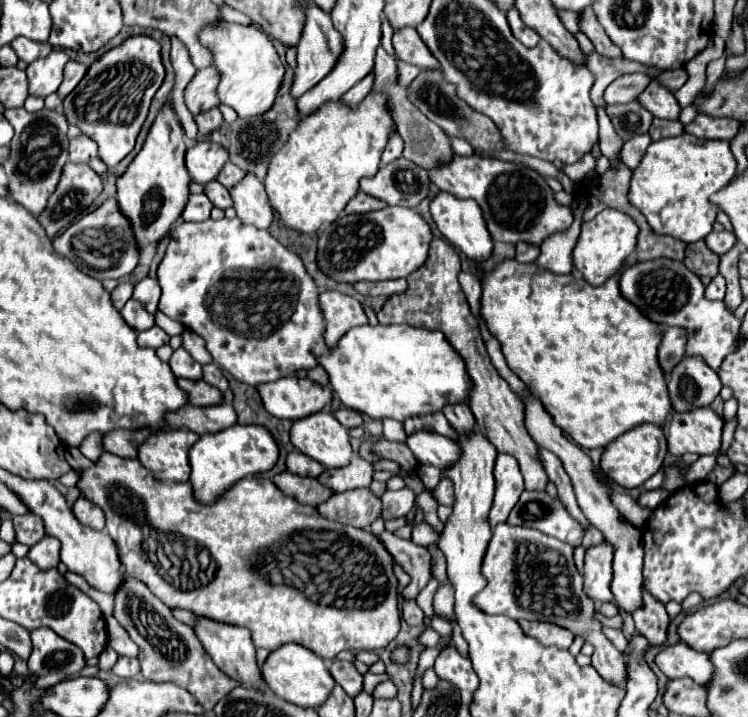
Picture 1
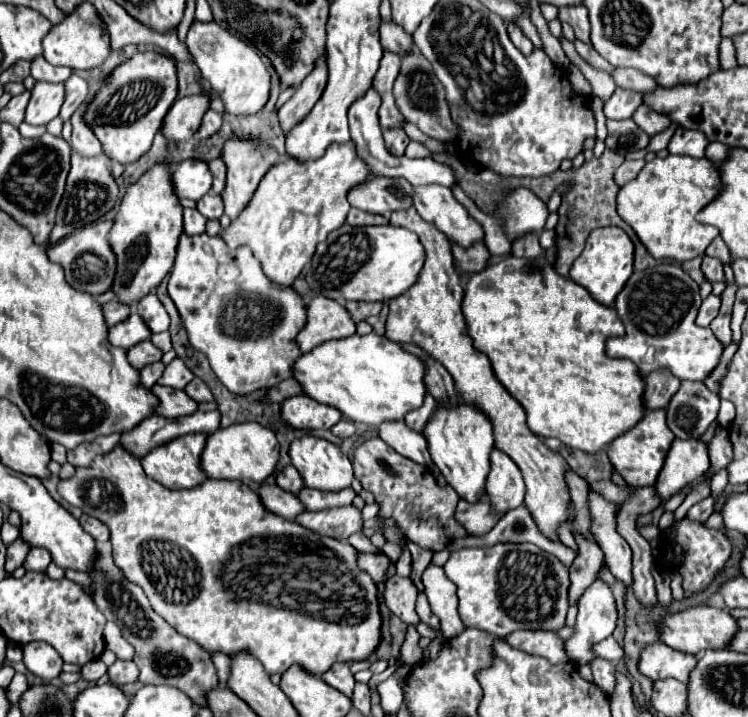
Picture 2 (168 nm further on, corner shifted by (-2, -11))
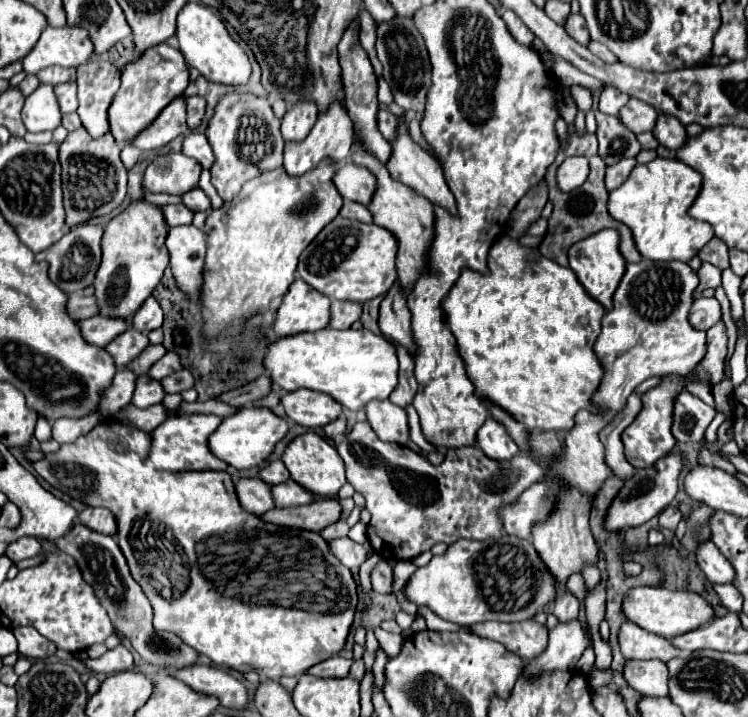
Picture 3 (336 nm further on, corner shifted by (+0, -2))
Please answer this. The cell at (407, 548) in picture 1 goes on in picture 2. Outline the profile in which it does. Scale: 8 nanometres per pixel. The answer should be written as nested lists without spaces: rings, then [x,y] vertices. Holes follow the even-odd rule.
[[[364,533],[352,535],[352,537],[348,539],[348,543],[350,543],[352,547],[356,547],[356,551],[360,551],[360,553],[382,553],[380,549],[376,549],[376,547],[372,545],[372,541],[370,541]]]

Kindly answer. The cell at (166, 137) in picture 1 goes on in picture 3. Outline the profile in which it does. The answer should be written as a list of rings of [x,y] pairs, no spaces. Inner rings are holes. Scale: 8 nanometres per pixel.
[[[146,200],[130,204],[108,222],[102,236],[102,262],[94,278],[94,296],[100,316],[130,318],[154,292],[168,266],[168,252],[164,248],[166,232],[160,206],[148,204]]]

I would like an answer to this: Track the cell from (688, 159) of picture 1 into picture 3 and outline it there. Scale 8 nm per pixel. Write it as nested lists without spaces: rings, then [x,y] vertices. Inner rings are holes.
[[[656,158],[650,164],[634,166],[628,180],[610,192],[608,212],[632,230],[634,244],[644,258],[654,262],[688,262],[714,238],[708,222],[696,222],[688,216],[688,208],[698,196],[700,186],[702,176],[690,166],[676,158]]]

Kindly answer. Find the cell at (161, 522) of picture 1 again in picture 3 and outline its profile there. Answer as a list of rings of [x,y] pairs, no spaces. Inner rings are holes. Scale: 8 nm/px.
[[[106,420],[106,422],[96,424],[88,434],[80,436],[76,442],[62,444],[58,452],[44,454],[44,458],[38,462],[32,462],[32,466],[56,490],[62,490],[70,498],[76,498],[88,506],[104,506],[116,516],[116,520],[118,520],[118,546],[128,560],[128,566],[130,566],[134,580],[142,586],[144,594],[148,596],[148,600],[154,608],[154,622],[152,624],[156,630],[176,634],[184,644],[194,648],[198,654],[208,656],[218,666],[226,666],[226,668],[232,668],[238,672],[252,672],[254,670],[260,674],[262,680],[280,680],[282,676],[300,676],[302,672],[308,670],[308,666],[314,666],[314,664],[338,654],[344,648],[348,630],[350,630],[352,620],[354,620],[354,612],[356,612],[356,604],[358,604],[358,586],[354,582],[352,572],[346,566],[342,566],[342,562],[328,550],[326,540],[316,532],[272,526],[272,524],[264,522],[260,516],[248,514],[246,510],[242,510],[242,506],[238,504],[236,492],[234,492],[234,482],[232,482],[230,474],[226,474],[226,472],[190,470],[190,472],[176,474],[176,472],[164,472],[164,470],[150,468],[146,464],[150,442],[152,442],[152,436],[148,432],[142,432],[136,426],[126,426],[118,420]]]

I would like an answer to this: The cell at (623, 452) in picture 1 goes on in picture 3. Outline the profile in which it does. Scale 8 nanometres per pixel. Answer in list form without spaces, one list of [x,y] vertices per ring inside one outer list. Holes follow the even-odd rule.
[[[668,374],[668,376],[662,376],[658,386],[654,386],[642,394],[642,410],[638,412],[634,422],[622,434],[626,458],[634,468],[648,468],[656,460],[660,460],[662,456],[672,452],[672,448],[676,444],[676,438],[670,432],[670,428],[672,428],[672,406],[674,406],[676,396],[680,394],[680,390],[682,390],[682,376]]]

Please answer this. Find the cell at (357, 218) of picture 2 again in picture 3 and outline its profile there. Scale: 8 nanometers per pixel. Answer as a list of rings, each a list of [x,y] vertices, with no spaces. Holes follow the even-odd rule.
[[[344,202],[342,210],[340,210],[340,216],[342,218],[354,218],[354,220],[364,222],[364,224],[372,222],[372,214],[368,214],[368,208],[358,204],[358,202]]]

